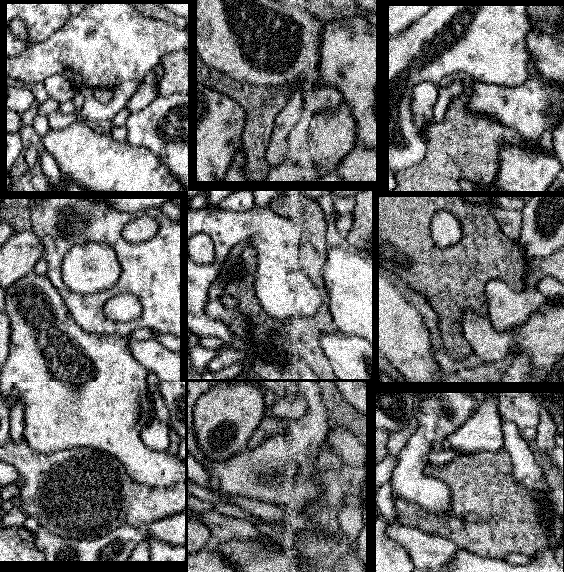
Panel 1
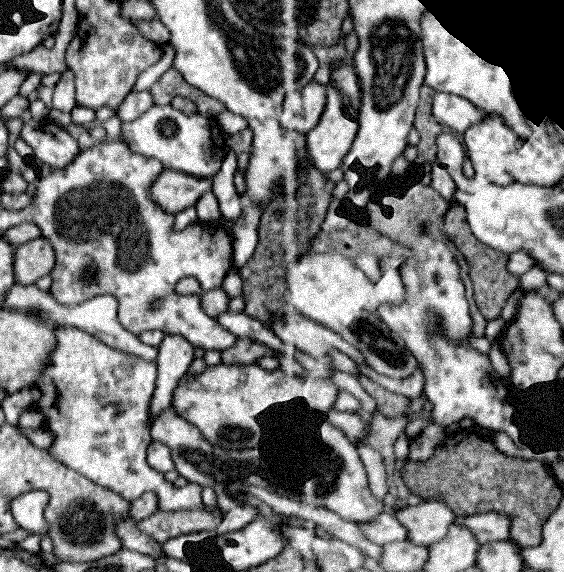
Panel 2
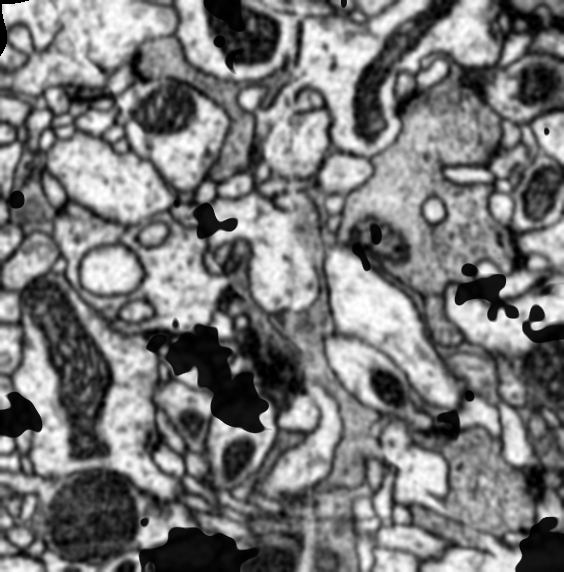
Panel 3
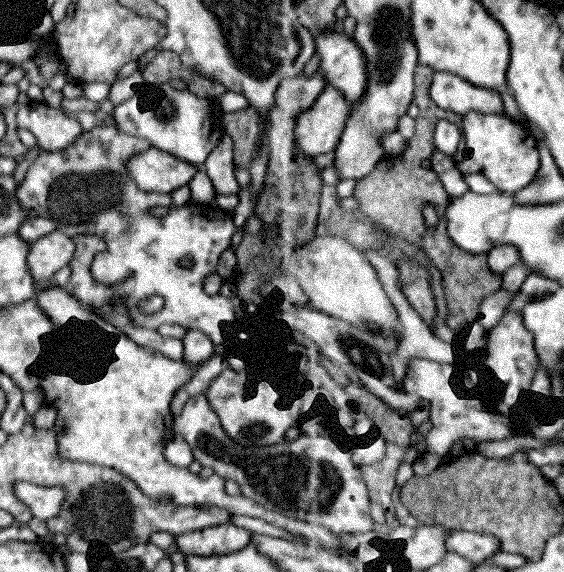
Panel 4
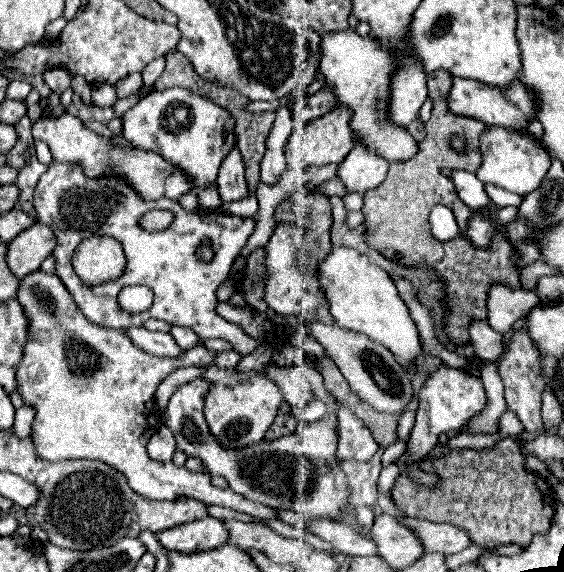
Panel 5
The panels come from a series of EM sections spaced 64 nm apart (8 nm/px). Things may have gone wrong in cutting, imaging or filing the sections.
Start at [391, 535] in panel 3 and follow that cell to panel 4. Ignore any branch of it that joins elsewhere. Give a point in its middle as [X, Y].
[476, 547]

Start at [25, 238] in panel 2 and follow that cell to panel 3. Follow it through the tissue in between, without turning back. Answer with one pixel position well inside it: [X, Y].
[2, 244]

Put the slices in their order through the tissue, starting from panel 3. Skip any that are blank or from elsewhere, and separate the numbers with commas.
3, 1, 5, 4, 2

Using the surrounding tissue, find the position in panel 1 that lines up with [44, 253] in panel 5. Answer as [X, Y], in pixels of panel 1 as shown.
[35, 261]

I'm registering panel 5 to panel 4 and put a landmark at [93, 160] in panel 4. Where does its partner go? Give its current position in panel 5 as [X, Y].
[106, 167]

